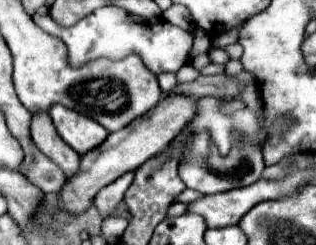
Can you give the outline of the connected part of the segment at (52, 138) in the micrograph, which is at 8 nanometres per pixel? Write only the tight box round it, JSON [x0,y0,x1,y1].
[31,113,79,177]

